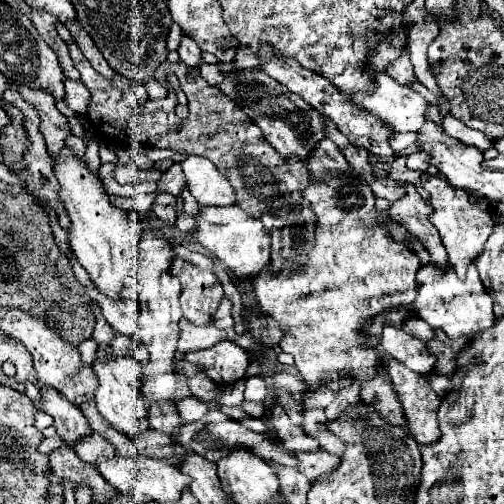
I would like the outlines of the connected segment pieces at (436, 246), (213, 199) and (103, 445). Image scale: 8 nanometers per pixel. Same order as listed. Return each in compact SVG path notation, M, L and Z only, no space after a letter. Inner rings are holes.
M405 185L407 187L407 195L395 203L391 203L391 217L397 219L401 225L405 225L431 253L431 259L439 261L439 265L443 265L443 261L447 261L447 253L443 249L441 237L435 229L435 225L429 221L431 215L431 207L427 207L417 189L413 185Z
M191 155L181 161L191 195L199 205L233 205L237 201L235 189L217 167L201 155Z
M91 433L89 437L83 437L79 445L75 445L75 453L79 455L81 461L95 465L99 457L115 457L117 449L97 433Z

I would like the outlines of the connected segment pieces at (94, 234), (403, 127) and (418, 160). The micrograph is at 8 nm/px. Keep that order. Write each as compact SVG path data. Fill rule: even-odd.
M69 147L61 149L59 159L53 163L53 171L55 171L55 177L59 179L59 185L61 185L59 187L59 197L65 203L65 207L69 211L69 217L71 217L69 243L71 243L71 247L73 247L79 263L89 273L89 277L91 277L93 285L99 289L99 293L107 295L113 301L121 301L121 289L125 287L125 281L133 275L133 265L135 265L135 261L133 261L133 249L137 249L137 241L139 241L137 239L137 231L133 231L129 227L127 213L121 211L121 209L117 209L109 201L109 197L107 197L101 181L87 169L85 163L77 161L77 157L73 155L73 151Z
M375 71L375 93L355 93L349 97L355 105L365 107L369 113L385 119L395 131L419 131L427 121L427 107L423 95L413 89L401 87L387 73Z
M415 153L415 155L409 155L407 157L407 167L409 169L419 169L419 171L427 171L429 167L429 173L437 173L437 169L431 165L431 155L429 153Z

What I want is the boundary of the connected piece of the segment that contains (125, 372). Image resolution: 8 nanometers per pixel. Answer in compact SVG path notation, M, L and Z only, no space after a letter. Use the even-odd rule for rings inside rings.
M113 359L111 363L93 363L95 375L99 379L99 387L95 391L95 399L97 399L97 411L107 419L107 423L123 433L129 439L139 439L147 429L149 429L149 421L147 421L147 407L145 407L145 399L141 395L141 367L135 359Z

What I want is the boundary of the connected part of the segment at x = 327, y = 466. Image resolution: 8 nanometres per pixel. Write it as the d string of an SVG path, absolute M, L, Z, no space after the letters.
M315 451L315 453L299 453L299 471L309 477L311 483L315 483L323 473L331 473L331 469L339 467L341 457L331 455L327 451Z

